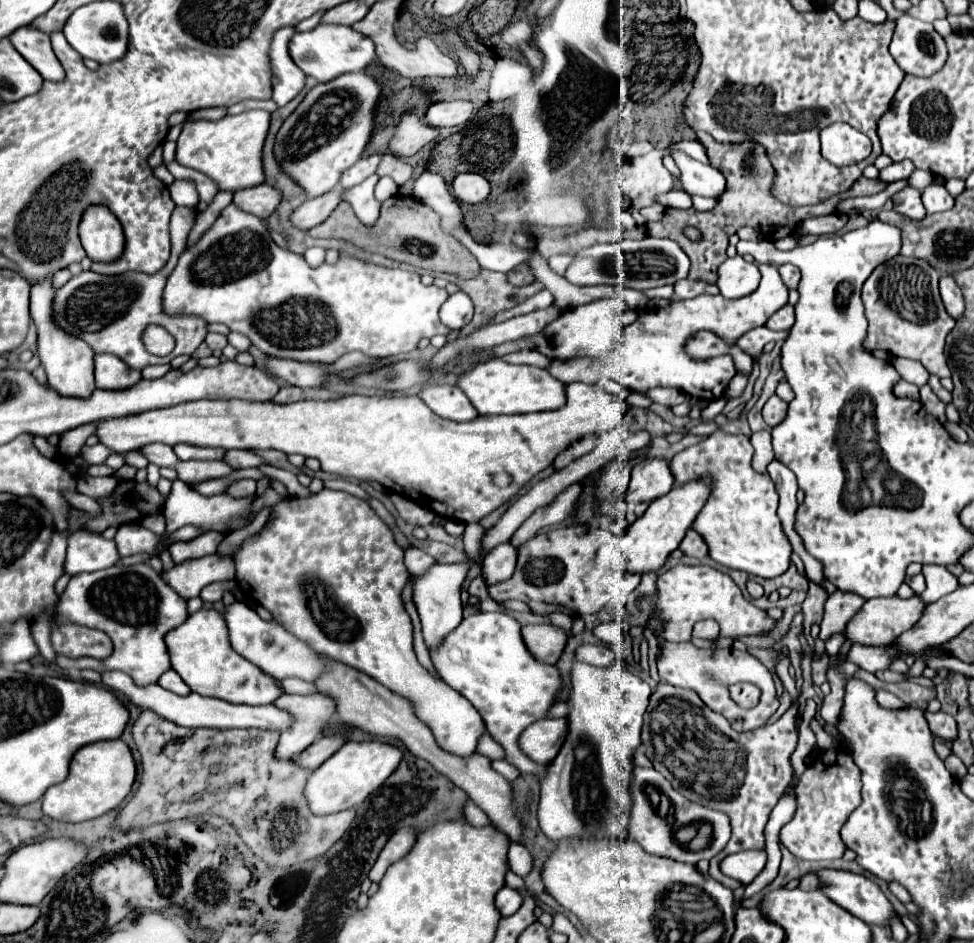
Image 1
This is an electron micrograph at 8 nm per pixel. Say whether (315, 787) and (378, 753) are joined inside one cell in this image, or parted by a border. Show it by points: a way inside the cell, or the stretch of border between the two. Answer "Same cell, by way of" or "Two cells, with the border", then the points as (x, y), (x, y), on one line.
Same cell, by way of (371, 767)

